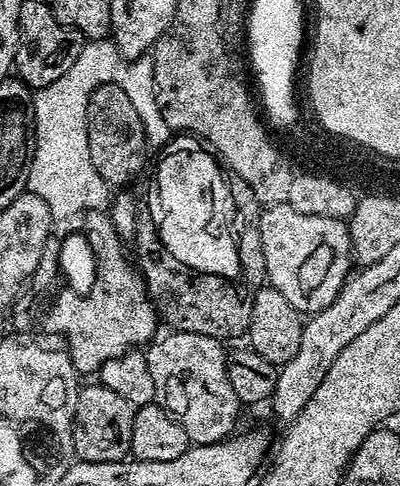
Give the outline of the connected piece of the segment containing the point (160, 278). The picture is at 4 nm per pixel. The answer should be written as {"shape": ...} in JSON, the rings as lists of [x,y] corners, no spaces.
{"shape":[[[146,208],[140,209],[133,245],[137,269],[143,275],[143,283],[147,286],[147,295],[150,296],[151,303],[155,305],[155,313],[162,321],[164,318],[171,325],[172,331],[220,340],[242,339],[246,335],[251,303],[246,297],[243,299],[239,295],[236,283],[216,274],[197,272],[181,264],[181,260],[174,258],[169,253],[169,248],[161,244],[155,221],[151,219],[151,212]]]}

